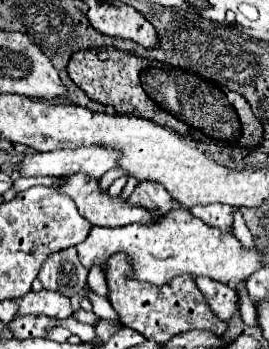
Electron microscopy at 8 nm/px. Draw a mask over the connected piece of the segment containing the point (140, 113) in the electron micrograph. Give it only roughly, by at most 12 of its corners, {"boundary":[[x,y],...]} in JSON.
{"boundary":[[109,47],[77,51],[67,73],[89,99],[175,133],[191,127],[163,113],[139,75],[151,61]]}

